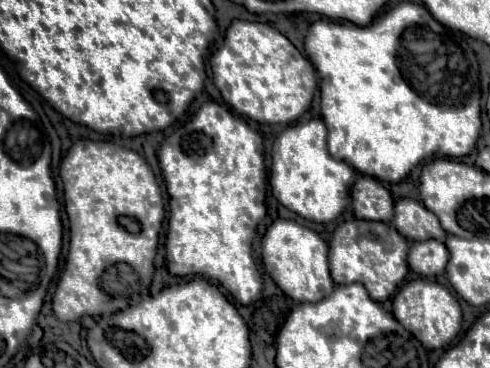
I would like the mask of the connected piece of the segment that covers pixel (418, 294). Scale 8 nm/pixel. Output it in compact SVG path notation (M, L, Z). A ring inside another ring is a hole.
M414 279L406 283L393 297L393 315L426 349L445 348L457 337L462 327L462 309L452 293L428 279Z

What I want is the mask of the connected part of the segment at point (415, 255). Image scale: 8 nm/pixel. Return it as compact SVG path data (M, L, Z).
M428 239L428 241L410 243L408 265L414 273L424 277L436 277L444 273L446 263L448 263L448 249L442 241Z

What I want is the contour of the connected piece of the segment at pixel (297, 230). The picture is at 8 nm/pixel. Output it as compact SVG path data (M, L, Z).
M286 219L274 221L262 239L262 261L266 273L297 303L316 303L332 293L334 281L330 277L328 250L326 241L320 239L312 229Z

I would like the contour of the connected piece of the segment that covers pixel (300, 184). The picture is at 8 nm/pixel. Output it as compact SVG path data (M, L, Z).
M312 118L306 123L286 127L272 147L272 195L278 199L278 203L314 223L334 221L350 203L350 189L356 181L356 169L330 157L326 147L326 133L328 131L324 121Z

